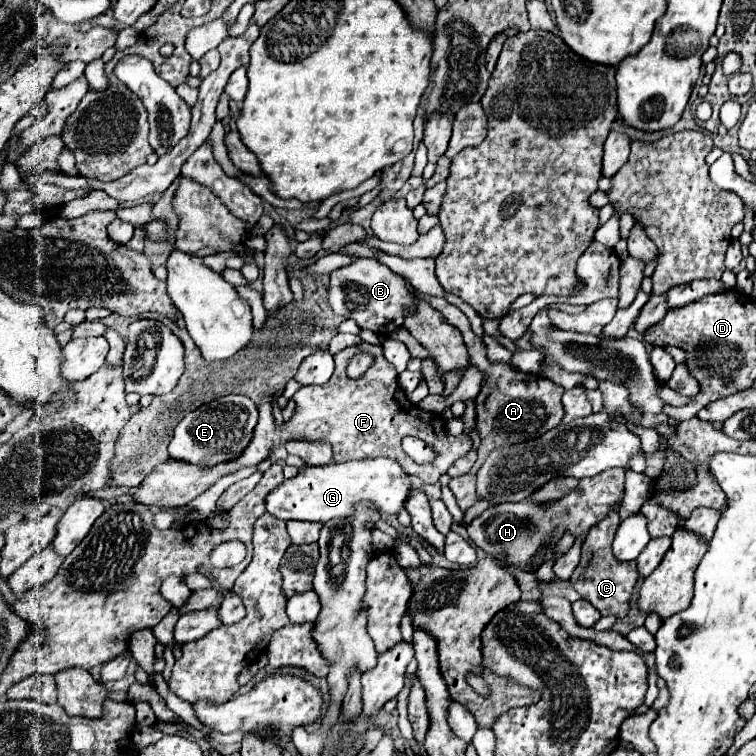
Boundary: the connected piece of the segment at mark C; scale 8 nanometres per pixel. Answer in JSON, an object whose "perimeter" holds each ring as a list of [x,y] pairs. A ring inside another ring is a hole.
{"perimeter":[[[610,510],[606,514],[606,518],[602,518],[598,524],[594,524],[590,528],[590,532],[588,532],[584,544],[582,544],[580,564],[572,572],[570,584],[602,616],[614,614],[618,618],[624,618],[630,610],[630,598],[632,598],[632,592],[634,592],[634,586],[636,586],[636,580],[638,580],[638,568],[636,568],[636,560],[620,562],[612,554],[612,540],[614,540],[614,532],[616,532],[618,524],[620,524],[620,512]]]}

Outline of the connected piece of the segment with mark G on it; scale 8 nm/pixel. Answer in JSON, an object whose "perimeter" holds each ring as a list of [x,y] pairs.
{"perimeter":[[[392,458],[354,460],[354,462],[332,462],[328,466],[306,466],[292,480],[276,486],[268,494],[266,510],[280,520],[308,520],[328,522],[332,518],[354,516],[356,504],[370,502],[382,516],[398,516],[412,492],[410,476]]]}

